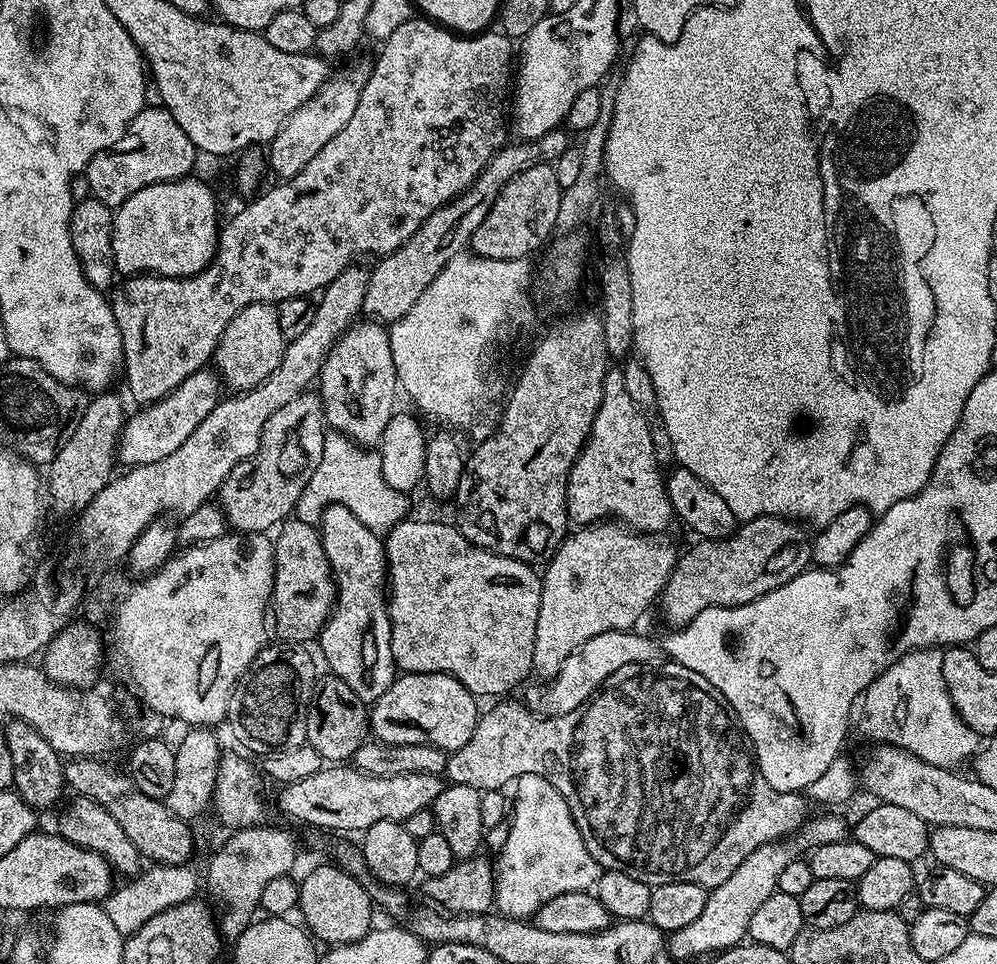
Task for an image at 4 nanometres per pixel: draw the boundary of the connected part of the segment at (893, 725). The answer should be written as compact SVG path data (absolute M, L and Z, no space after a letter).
M939 647L915 648L912 652L907 652L905 656L900 656L891 666L869 688L862 697L862 708L864 704L864 721L860 728L869 736L876 740L877 745L891 744L895 748L906 750L922 762L928 762L930 766L939 768L959 769L960 763L971 761L975 757L981 743L981 737L976 735L966 722L960 720L960 715L954 710L954 702L950 702L950 694L946 690L946 682L942 678L942 658L943 651Z

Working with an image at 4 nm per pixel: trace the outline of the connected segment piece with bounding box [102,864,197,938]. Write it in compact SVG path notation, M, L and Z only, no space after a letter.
M152 864L145 867L139 875L124 882L121 888L120 885L113 887L110 895L102 901L110 922L114 922L114 927L127 938L146 926L150 918L162 914L162 910L170 910L170 906L178 906L193 899L197 895L196 876L190 869L183 864Z

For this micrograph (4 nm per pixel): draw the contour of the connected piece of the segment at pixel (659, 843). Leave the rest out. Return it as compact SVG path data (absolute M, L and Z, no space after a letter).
M653 662L651 664L631 664L630 666L622 666L622 670L614 670L614 674L610 674L610 678L606 678L606 682L601 688L596 689L594 695L586 702L582 702L582 706L578 706L578 710L570 710L570 714L562 714L561 716L545 716L541 718L531 708L523 703L515 704L512 698L504 698L496 704L488 713L481 715L477 719L474 726L474 734L470 734L470 742L466 742L466 746L462 746L458 751L451 753L448 757L448 767L446 776L453 784L465 784L466 786L474 786L479 788L481 792L495 792L497 790L507 789L517 778L522 774L538 774L542 778L546 778L546 782L550 782L550 786L554 786L554 790L558 790L558 794L562 794L562 798L566 798L566 806L570 806L570 814L574 818L574 822L578 826L578 830L582 834L582 842L586 842L586 850L590 850L590 854L599 862L601 869L610 872L621 872L622 874L630 874L630 878L638 878L638 882L646 882L650 885L665 884L666 882L694 882L700 884L706 889L717 888L722 886L722 882L726 882L726 878L730 878L730 874L734 874L734 870L738 870L738 866L742 866L742 862L746 858L750 858L750 854L754 854L754 850L758 850L758 846L769 844L775 840L783 840L791 837L799 832L804 821L809 819L810 811L808 812L809 801L805 799L799 792L783 792L782 790L773 790L770 782L766 782L766 778L762 778L760 767L756 765L756 754L752 750L752 743L749 742L748 736L744 732L743 726L740 725L740 719L734 714L734 710L730 706L730 702L726 702L726 698L722 694L722 690L718 690L714 686L710 686L710 682L706 682L706 678L702 678L702 674L694 674L694 670L686 670L686 666L675 662Z

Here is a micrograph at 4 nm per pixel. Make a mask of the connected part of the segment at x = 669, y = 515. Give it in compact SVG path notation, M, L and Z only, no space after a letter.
M610 370L604 379L602 402L592 423L592 429L584 449L578 454L568 475L568 519L573 525L595 524L601 518L615 518L619 523L642 532L664 534L674 524L672 503L668 497L665 477L660 476L661 465L656 458L654 442L650 438L650 426L642 418L641 411L625 389L623 374L620 370Z

